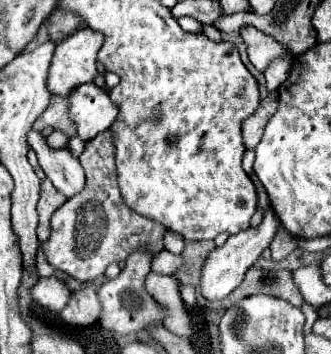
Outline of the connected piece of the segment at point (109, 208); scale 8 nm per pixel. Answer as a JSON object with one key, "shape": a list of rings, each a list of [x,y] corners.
{"shape":[[[111,129],[93,137],[93,141],[85,145],[79,161],[85,169],[87,183],[81,193],[71,197],[51,217],[51,237],[41,245],[47,261],[77,281],[91,281],[97,275],[103,275],[109,263],[119,263],[137,249],[145,249],[153,257],[159,255],[165,237],[163,225],[129,209],[119,193]]]}

